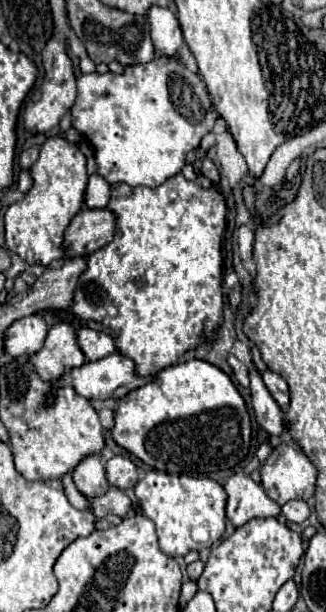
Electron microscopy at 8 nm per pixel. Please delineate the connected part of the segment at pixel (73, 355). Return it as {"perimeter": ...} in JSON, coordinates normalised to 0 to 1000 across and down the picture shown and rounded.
{"perimeter":[[[202,526],[160,533],[129,572],[92,582],[92,595],[141,624],[166,624],[190,608],[252,598],[258,592],[264,585],[233,562],[233,536]]]}

